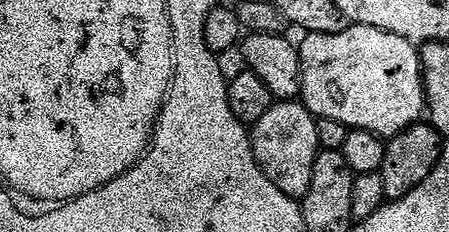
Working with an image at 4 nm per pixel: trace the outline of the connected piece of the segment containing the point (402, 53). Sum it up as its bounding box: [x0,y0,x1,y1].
[299,24,427,138]

